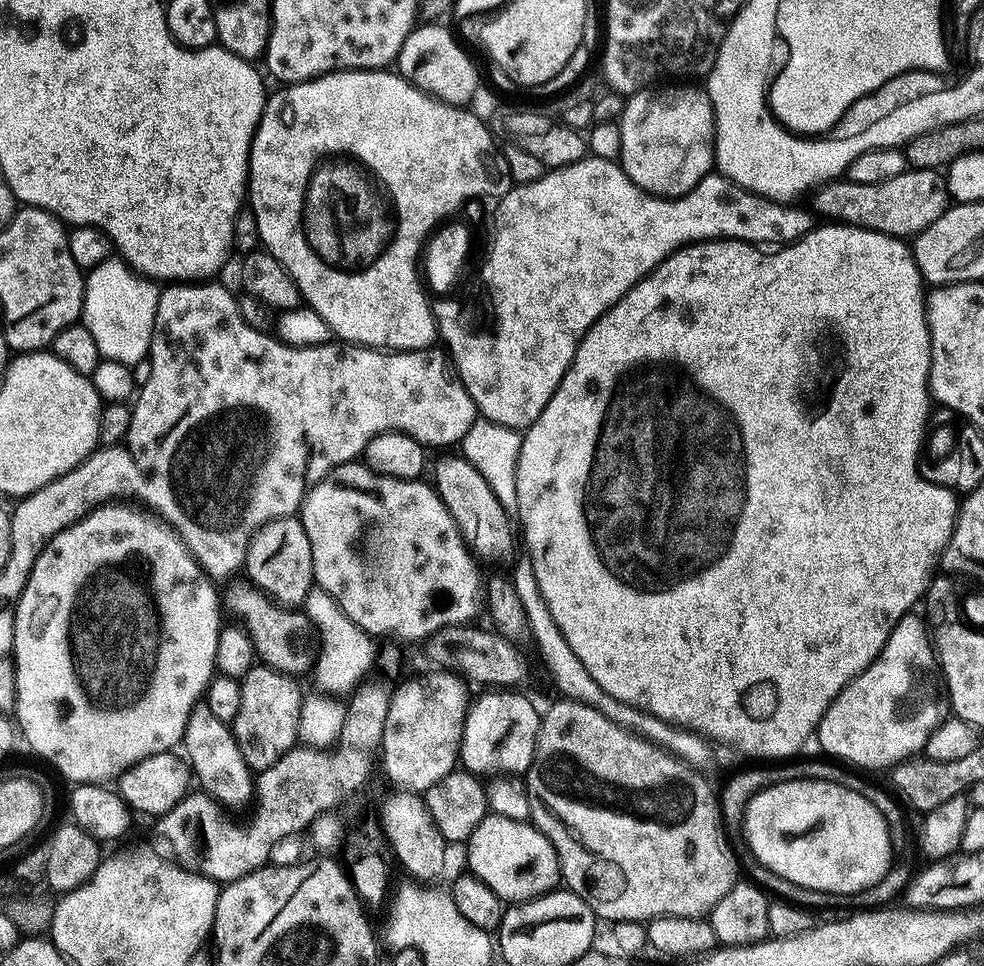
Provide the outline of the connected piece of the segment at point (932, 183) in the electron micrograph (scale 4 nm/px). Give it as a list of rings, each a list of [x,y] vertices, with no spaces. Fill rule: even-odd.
[[[912,168],[898,174],[898,178],[890,178],[890,182],[877,184],[859,184],[844,178],[823,185],[812,198],[811,207],[817,213],[820,211],[828,216],[824,218],[829,221],[841,220],[854,228],[869,228],[901,238],[915,237],[917,232],[933,224],[950,206],[945,177],[931,168]]]

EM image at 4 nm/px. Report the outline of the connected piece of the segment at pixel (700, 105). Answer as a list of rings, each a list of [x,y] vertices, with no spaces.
[[[656,86],[651,90],[642,92],[633,92],[627,97],[628,105],[624,108],[624,113],[618,116],[618,123],[622,130],[622,150],[620,151],[619,165],[624,172],[631,178],[634,183],[641,188],[642,191],[650,193],[652,196],[661,198],[679,198],[685,196],[690,190],[694,190],[694,186],[698,186],[698,182],[702,182],[702,178],[709,175],[714,168],[714,157],[716,155],[716,115],[712,109],[712,103],[708,97],[707,91],[703,87],[700,88],[664,88],[668,86]]]

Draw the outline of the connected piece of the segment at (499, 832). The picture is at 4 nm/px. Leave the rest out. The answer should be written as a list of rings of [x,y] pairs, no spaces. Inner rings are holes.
[[[487,815],[466,841],[468,868],[498,898],[505,902],[534,900],[553,891],[561,883],[560,854],[549,840],[528,820]]]

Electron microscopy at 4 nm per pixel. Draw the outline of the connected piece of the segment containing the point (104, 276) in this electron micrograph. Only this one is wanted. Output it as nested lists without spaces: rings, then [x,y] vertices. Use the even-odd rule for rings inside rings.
[[[113,258],[91,268],[84,281],[82,322],[90,330],[91,336],[94,337],[94,343],[98,346],[103,359],[136,366],[140,359],[141,363],[151,353],[154,318],[158,314],[160,294],[161,289],[153,281],[129,268],[123,259]]]

